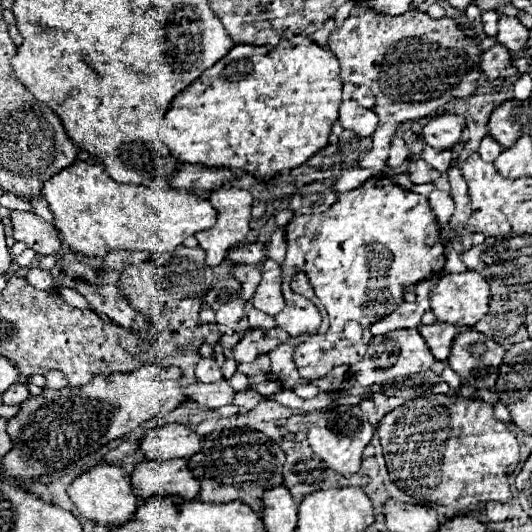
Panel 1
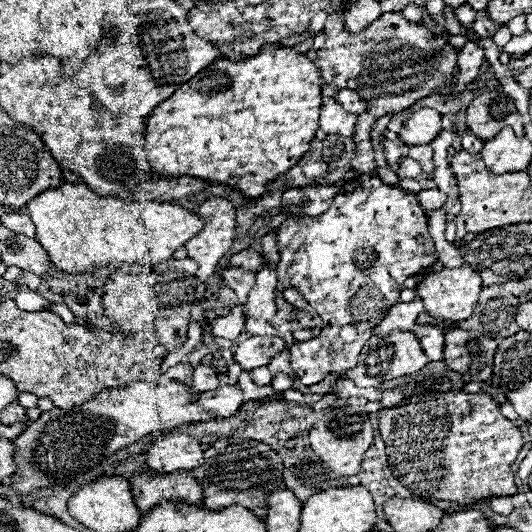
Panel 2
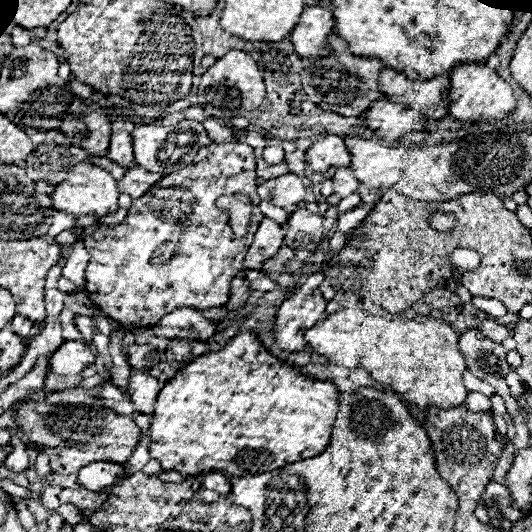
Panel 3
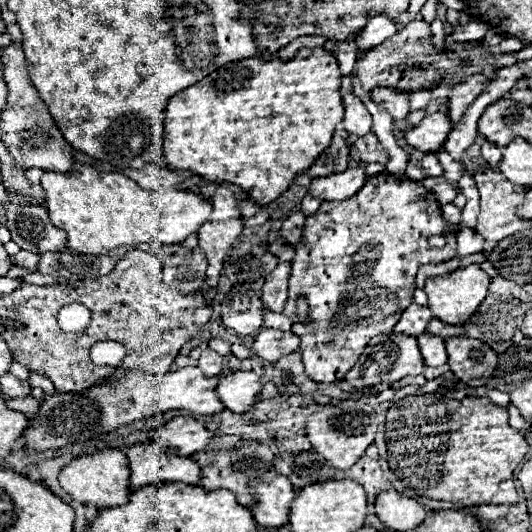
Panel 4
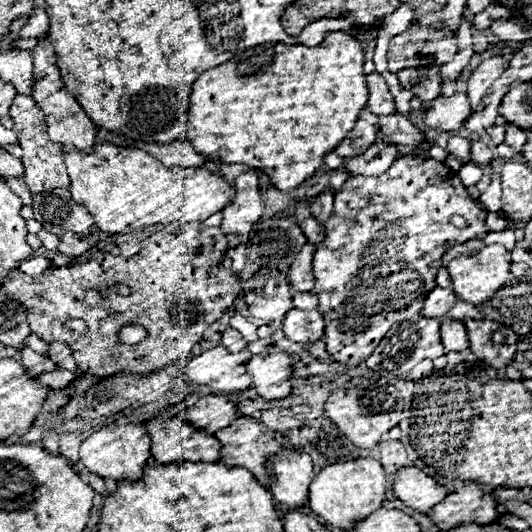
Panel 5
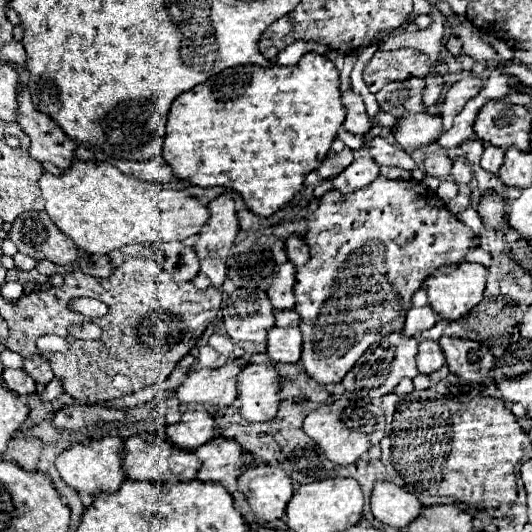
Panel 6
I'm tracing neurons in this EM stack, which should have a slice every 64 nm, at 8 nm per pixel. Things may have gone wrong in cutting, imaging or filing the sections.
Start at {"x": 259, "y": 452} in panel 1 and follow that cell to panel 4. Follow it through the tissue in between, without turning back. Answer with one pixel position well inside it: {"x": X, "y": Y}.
{"x": 235, "y": 470}

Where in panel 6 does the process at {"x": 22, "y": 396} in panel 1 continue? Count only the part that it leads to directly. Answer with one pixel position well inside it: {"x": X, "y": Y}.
{"x": 18, "y": 382}

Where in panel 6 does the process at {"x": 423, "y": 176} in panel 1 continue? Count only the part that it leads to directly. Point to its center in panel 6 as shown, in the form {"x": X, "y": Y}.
{"x": 439, "y": 166}

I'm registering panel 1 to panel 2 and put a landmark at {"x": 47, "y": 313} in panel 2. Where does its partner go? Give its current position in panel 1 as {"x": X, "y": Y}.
{"x": 55, "y": 293}

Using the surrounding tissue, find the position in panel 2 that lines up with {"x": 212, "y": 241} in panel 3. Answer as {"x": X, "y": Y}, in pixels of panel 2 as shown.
{"x": 315, "y": 282}

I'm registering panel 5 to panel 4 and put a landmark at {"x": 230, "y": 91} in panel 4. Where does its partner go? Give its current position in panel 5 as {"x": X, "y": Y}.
{"x": 254, "y": 71}

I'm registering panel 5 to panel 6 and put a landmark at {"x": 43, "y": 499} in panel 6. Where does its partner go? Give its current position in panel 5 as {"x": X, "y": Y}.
{"x": 65, "y": 478}

